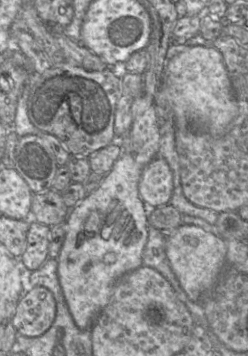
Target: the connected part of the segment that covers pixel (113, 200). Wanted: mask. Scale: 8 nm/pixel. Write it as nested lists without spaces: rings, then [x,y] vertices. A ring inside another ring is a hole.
[[[145,93],[139,95],[132,105],[133,123],[129,131],[129,144],[115,161],[105,179],[86,198],[70,209],[66,218],[66,235],[57,257],[58,279],[69,312],[81,330],[90,330],[95,318],[109,302],[117,281],[130,271],[143,265],[142,253],[148,239],[148,219],[145,202],[138,190],[144,167],[158,155],[160,128],[157,120],[154,97]]]

